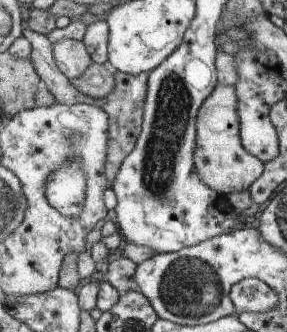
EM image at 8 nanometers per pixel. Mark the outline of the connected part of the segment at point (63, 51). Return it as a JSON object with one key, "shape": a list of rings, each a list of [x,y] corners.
{"shape":[[[71,39],[57,41],[54,45],[56,65],[69,80],[79,78],[93,62],[84,42]]]}

